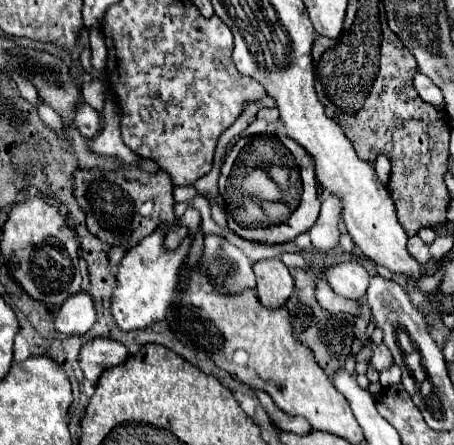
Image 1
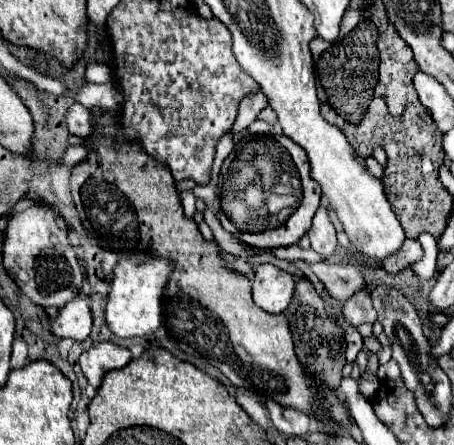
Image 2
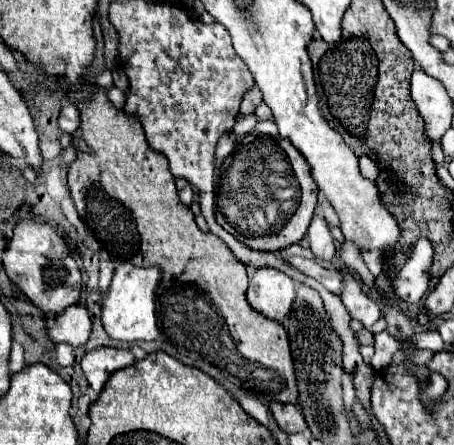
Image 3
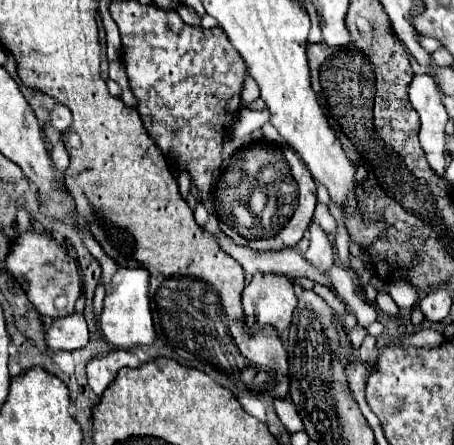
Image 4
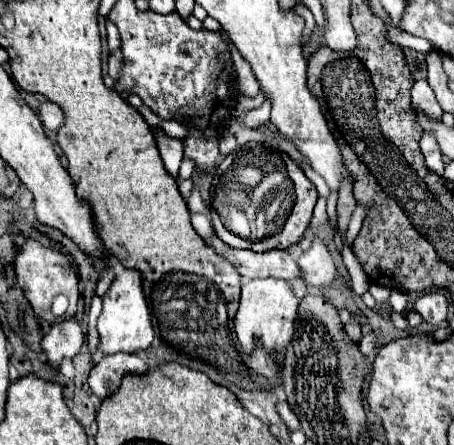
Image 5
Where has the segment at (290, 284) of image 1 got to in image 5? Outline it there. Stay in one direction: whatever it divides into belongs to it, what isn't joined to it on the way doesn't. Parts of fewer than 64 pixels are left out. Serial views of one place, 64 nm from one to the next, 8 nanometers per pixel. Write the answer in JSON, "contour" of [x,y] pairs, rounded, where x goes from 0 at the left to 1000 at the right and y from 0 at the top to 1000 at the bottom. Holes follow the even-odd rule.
{"contour":[[[564,625],[533,643],[529,688],[515,710],[515,742],[524,769],[542,796],[555,796],[559,782],[581,782],[586,791],[621,791],[643,755],[648,755],[648,724],[652,724],[656,670],[648,665],[639,638],[630,629],[608,625]]]}

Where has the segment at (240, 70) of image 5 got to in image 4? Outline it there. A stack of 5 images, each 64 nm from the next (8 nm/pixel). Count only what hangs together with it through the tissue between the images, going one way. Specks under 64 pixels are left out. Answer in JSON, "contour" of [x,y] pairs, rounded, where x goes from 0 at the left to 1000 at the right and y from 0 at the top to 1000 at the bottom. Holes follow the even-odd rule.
{"contour":[[[542,166],[542,175],[537,175],[537,193],[533,193],[533,225],[537,225],[542,234],[551,234],[551,229],[564,225],[564,220],[573,220],[568,193],[559,189],[559,175]]]}

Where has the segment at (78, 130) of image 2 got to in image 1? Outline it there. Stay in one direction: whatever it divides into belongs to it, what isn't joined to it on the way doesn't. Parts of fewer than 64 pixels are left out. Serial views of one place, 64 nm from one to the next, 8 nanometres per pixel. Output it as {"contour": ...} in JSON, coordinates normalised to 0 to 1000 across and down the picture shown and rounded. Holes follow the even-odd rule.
{"contour":[[[176,234],[167,243],[167,261],[163,261],[163,279],[176,292],[176,301],[185,310],[211,310],[220,301],[220,261],[216,252],[194,238],[194,234]]]}

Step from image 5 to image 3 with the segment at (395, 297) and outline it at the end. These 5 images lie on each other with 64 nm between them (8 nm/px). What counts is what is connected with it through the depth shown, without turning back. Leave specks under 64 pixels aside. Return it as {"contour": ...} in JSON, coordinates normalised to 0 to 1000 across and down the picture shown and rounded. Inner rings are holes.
{"contour":[[[925,535],[912,553],[907,575],[863,629],[863,656],[894,683],[921,683],[947,643],[943,602],[952,598],[952,548]]]}

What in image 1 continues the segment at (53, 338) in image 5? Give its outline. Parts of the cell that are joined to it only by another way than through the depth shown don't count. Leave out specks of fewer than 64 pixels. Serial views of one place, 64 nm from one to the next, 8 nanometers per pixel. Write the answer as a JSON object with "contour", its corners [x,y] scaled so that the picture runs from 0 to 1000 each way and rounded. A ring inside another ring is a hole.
{"contour":[[[167,661],[154,665],[128,697],[128,710],[119,715],[119,742],[132,751],[167,755],[189,751],[203,728],[211,724],[207,679],[194,661]]]}

